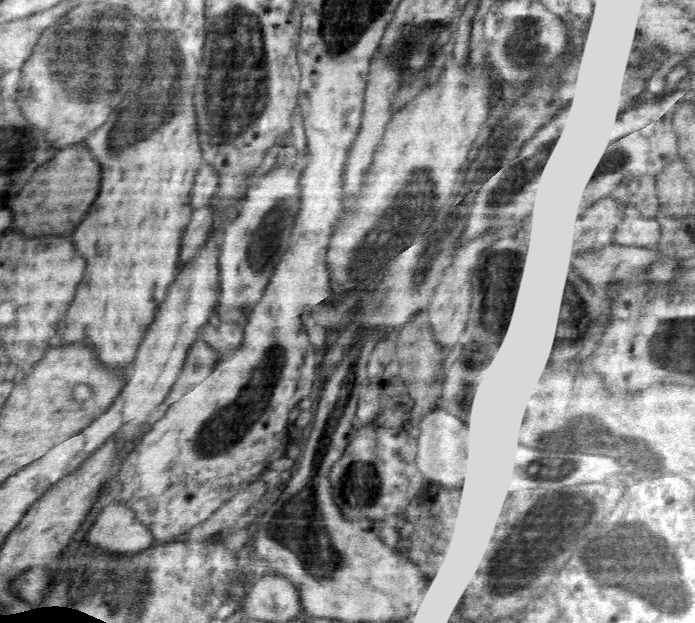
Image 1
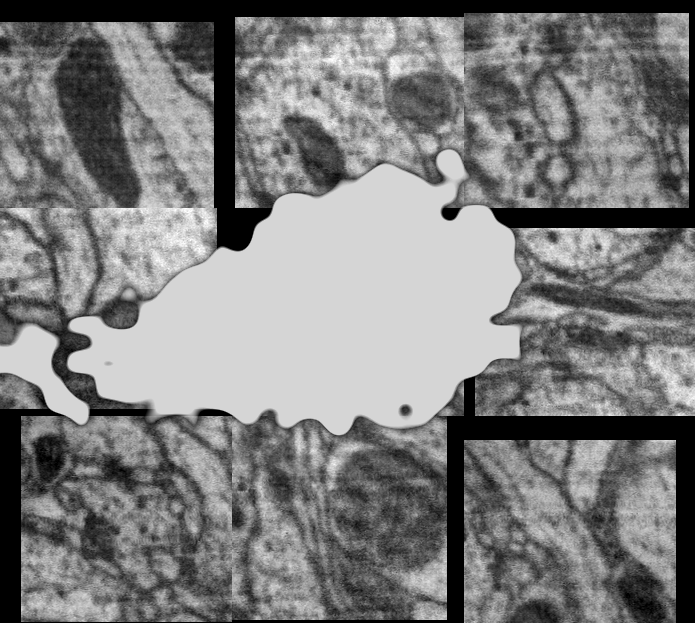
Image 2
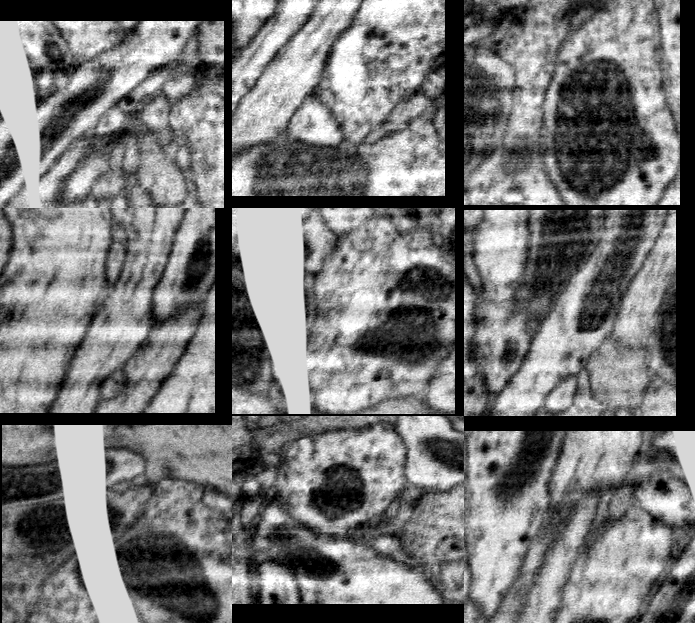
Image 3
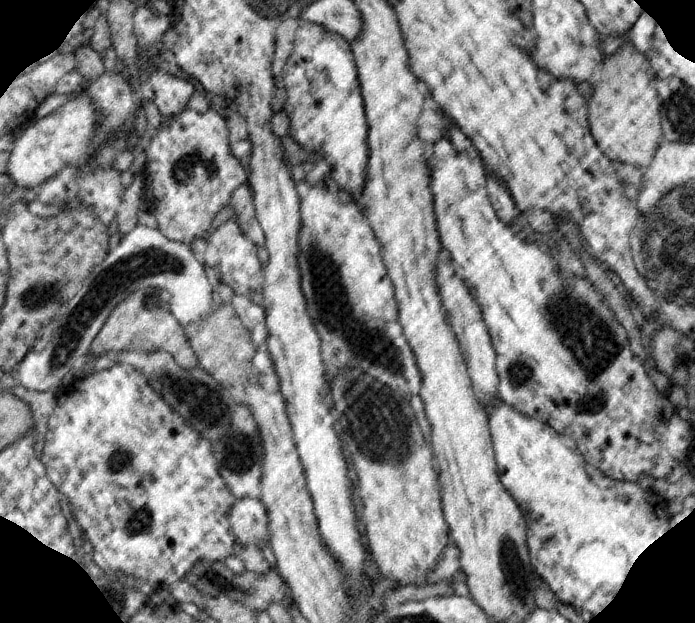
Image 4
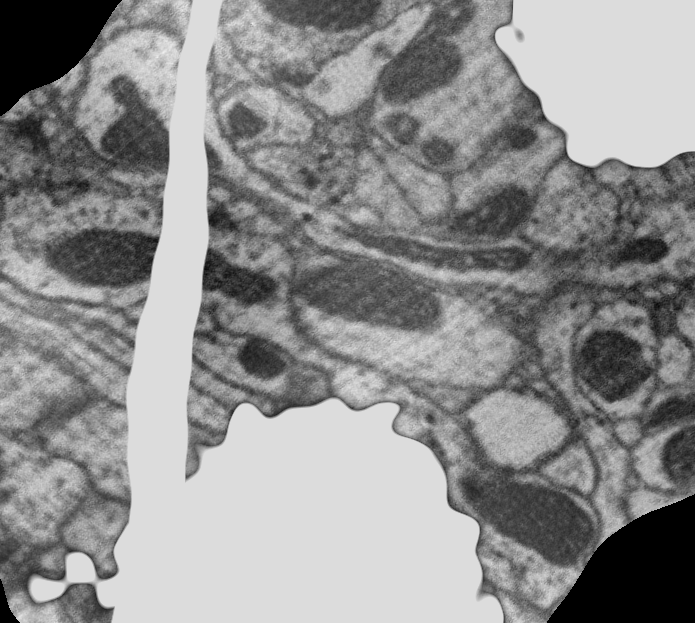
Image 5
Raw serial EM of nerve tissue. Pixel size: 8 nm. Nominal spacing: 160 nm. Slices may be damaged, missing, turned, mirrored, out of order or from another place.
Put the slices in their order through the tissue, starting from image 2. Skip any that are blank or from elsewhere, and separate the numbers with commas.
2, 4, 3, 1, 5

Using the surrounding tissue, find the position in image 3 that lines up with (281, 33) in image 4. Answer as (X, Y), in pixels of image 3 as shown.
(370, 121)

